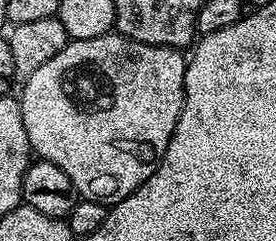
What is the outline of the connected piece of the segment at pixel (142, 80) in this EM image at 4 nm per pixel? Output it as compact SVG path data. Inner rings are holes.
M108 33L101 37L89 37L88 39L72 39L67 42L65 49L57 53L57 57L45 61L41 69L36 69L29 78L22 80L23 95L18 96L21 117L25 121L25 133L29 133L32 152L38 158L49 161L73 181L76 192L82 198L92 199L104 205L120 203L125 197L129 197L142 183L149 181L153 173L159 168L163 160L165 149L173 137L173 129L179 120L179 114L183 108L183 90L185 89L185 73L187 72L187 59L182 50L174 47L162 47L161 45L145 45L141 41L133 41L129 37L118 33Z

